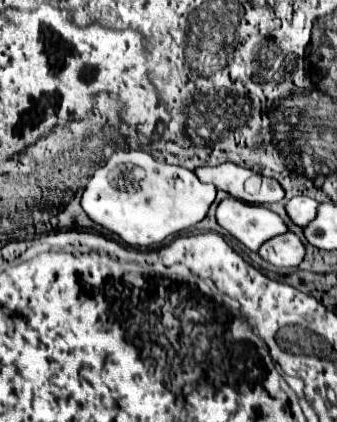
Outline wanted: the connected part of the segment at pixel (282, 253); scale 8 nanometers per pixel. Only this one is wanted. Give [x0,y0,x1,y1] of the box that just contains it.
[259,233,305,267]

